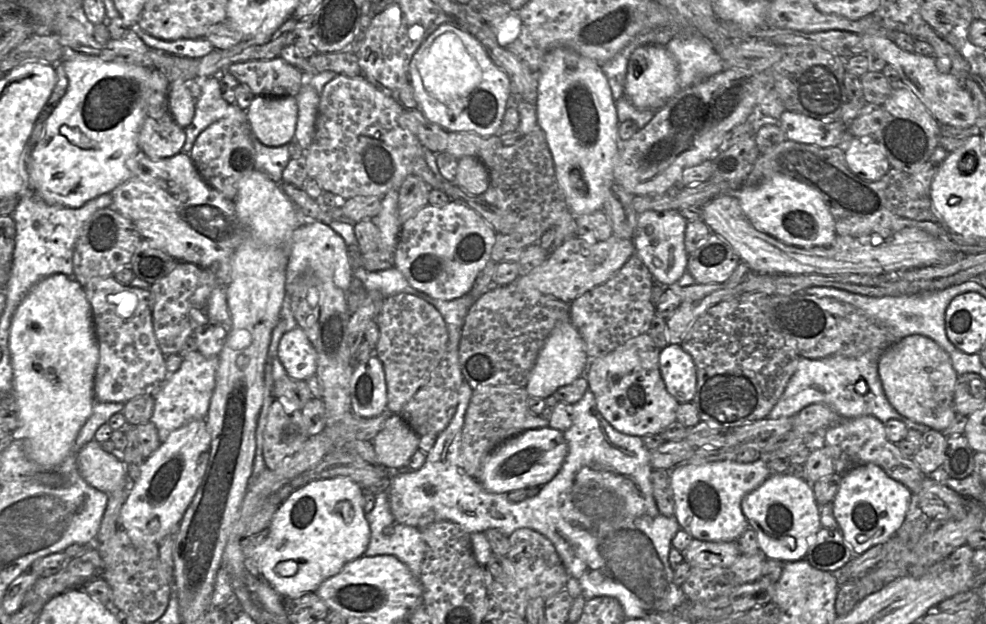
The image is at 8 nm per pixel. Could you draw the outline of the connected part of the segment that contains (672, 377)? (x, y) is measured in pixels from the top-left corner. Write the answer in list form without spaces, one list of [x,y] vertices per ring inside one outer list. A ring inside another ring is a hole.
[[[669,344],[660,350],[659,368],[667,392],[679,404],[691,402],[696,393],[696,366],[680,344]]]

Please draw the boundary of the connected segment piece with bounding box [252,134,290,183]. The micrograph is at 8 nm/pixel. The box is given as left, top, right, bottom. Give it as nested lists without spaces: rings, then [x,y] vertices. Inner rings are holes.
[[[252,134],[255,151],[255,167],[276,183],[282,182],[282,173],[290,160],[289,145],[269,147],[262,144]]]

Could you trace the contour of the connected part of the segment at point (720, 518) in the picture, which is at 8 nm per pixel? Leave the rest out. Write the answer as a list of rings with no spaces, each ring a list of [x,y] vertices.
[[[759,458],[750,463],[721,460],[704,464],[680,463],[670,470],[675,517],[680,529],[703,541],[736,541],[749,528],[741,510],[743,497],[770,476],[767,462]]]

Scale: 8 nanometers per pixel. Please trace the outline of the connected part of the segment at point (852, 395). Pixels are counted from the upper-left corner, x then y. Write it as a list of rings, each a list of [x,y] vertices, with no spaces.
[[[871,349],[858,358],[831,356],[822,359],[808,359],[800,357],[796,371],[767,418],[791,417],[806,406],[822,403],[832,408],[842,418],[871,415],[883,424],[890,419],[896,419],[903,422],[908,429],[921,433],[933,430],[902,416],[889,403],[878,374],[878,360],[883,351],[882,349]]]

